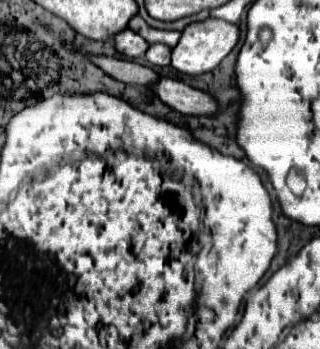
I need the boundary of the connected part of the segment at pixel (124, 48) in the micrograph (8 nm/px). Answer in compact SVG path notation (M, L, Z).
M126 28L126 30L122 30L122 32L114 38L114 46L116 46L116 50L118 50L120 54L124 54L124 56L128 56L128 58L140 58L140 56L146 54L146 50L148 50L150 44L148 44L142 36L138 36L138 34L132 32L130 28Z

